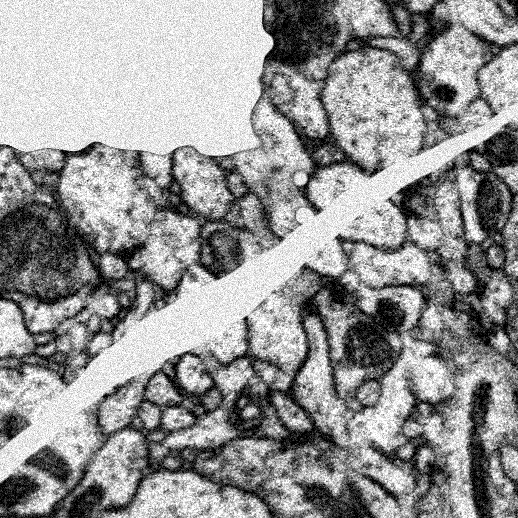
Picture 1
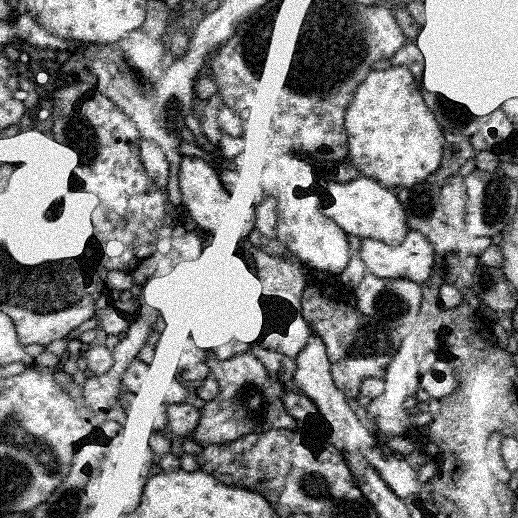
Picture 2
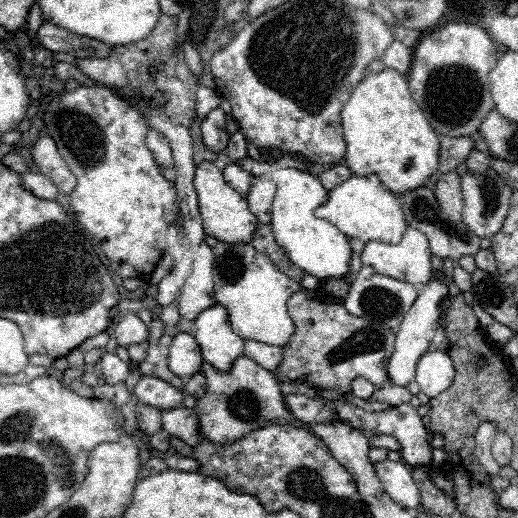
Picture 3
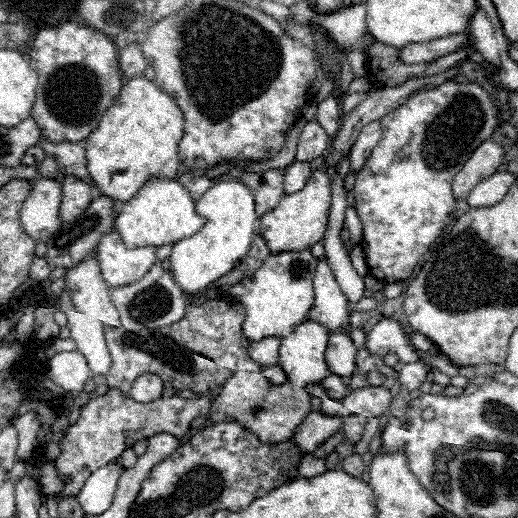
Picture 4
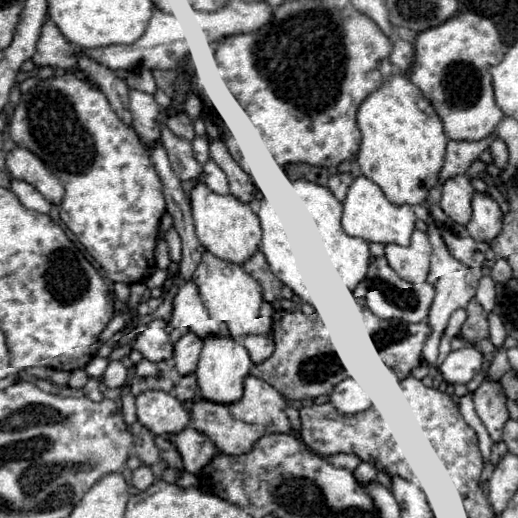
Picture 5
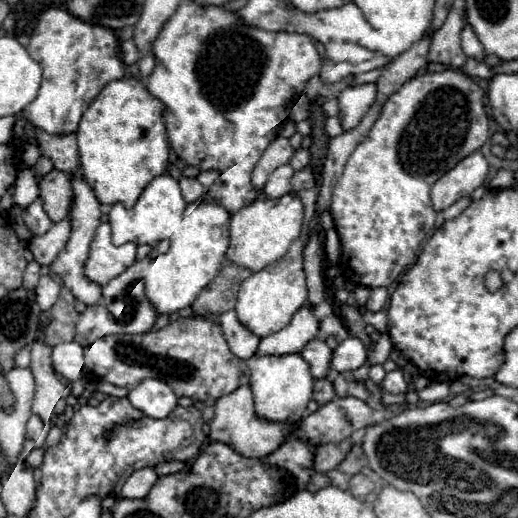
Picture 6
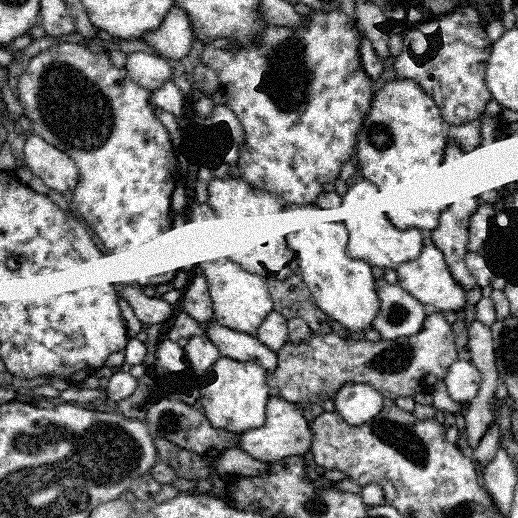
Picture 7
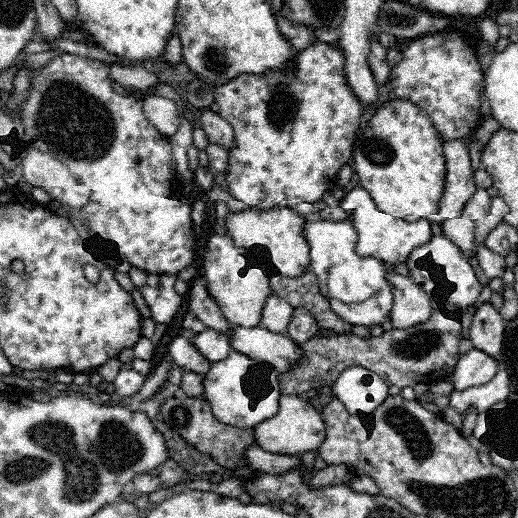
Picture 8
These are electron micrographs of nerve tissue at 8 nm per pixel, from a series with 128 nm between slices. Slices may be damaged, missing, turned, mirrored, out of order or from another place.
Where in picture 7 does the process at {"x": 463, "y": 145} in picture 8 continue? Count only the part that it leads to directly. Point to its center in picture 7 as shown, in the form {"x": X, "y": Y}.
{"x": 452, "y": 238}

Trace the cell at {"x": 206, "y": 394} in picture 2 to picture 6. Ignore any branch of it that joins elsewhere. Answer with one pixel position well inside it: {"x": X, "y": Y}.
{"x": 323, "y": 392}

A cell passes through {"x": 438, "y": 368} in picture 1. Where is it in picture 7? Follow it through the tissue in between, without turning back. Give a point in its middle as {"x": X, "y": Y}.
{"x": 463, "y": 384}

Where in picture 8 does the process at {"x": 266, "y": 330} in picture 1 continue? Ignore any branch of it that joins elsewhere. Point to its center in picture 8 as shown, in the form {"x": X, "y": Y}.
{"x": 238, "y": 282}

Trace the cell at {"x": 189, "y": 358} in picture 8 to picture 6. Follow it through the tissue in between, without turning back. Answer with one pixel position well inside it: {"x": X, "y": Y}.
{"x": 349, "y": 355}

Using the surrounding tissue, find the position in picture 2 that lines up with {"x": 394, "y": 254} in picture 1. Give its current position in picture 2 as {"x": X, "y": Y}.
{"x": 394, "y": 247}

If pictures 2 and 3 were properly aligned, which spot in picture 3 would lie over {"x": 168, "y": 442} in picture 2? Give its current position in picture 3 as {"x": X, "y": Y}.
{"x": 159, "y": 439}

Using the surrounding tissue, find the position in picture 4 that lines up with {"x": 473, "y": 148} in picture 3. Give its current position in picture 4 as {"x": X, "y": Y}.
{"x": 54, "y": 150}

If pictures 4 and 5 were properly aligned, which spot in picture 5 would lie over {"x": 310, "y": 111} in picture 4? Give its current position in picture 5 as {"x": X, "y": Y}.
{"x": 204, "y": 114}

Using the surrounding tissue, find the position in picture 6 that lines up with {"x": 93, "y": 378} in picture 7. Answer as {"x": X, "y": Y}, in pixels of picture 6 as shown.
{"x": 419, "y": 378}

